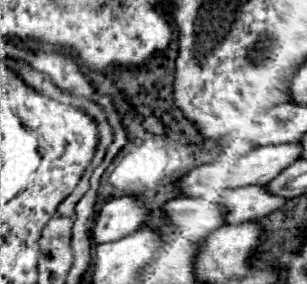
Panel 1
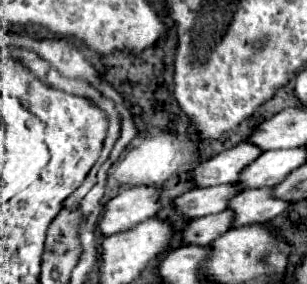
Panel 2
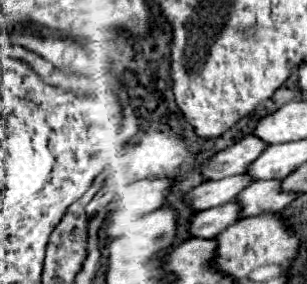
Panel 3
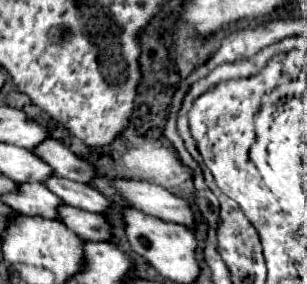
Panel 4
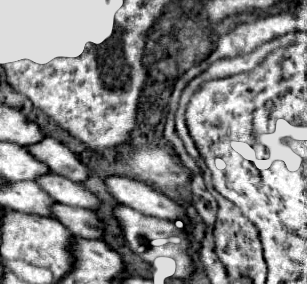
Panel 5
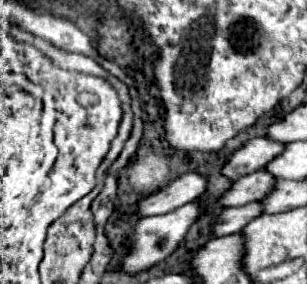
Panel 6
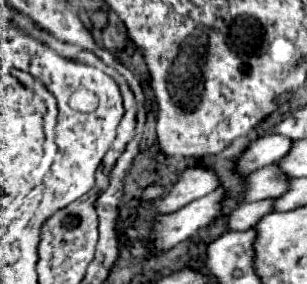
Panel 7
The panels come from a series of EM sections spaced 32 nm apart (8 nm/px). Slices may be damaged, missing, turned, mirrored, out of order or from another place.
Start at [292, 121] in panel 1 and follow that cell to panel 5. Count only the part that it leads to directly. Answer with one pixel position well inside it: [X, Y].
[0, 122]

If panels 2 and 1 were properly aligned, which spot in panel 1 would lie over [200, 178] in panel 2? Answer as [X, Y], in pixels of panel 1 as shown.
[201, 185]

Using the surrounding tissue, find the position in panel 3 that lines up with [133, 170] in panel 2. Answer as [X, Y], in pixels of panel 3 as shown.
[129, 165]

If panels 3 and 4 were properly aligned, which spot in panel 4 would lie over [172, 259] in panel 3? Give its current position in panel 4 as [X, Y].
[133, 264]

